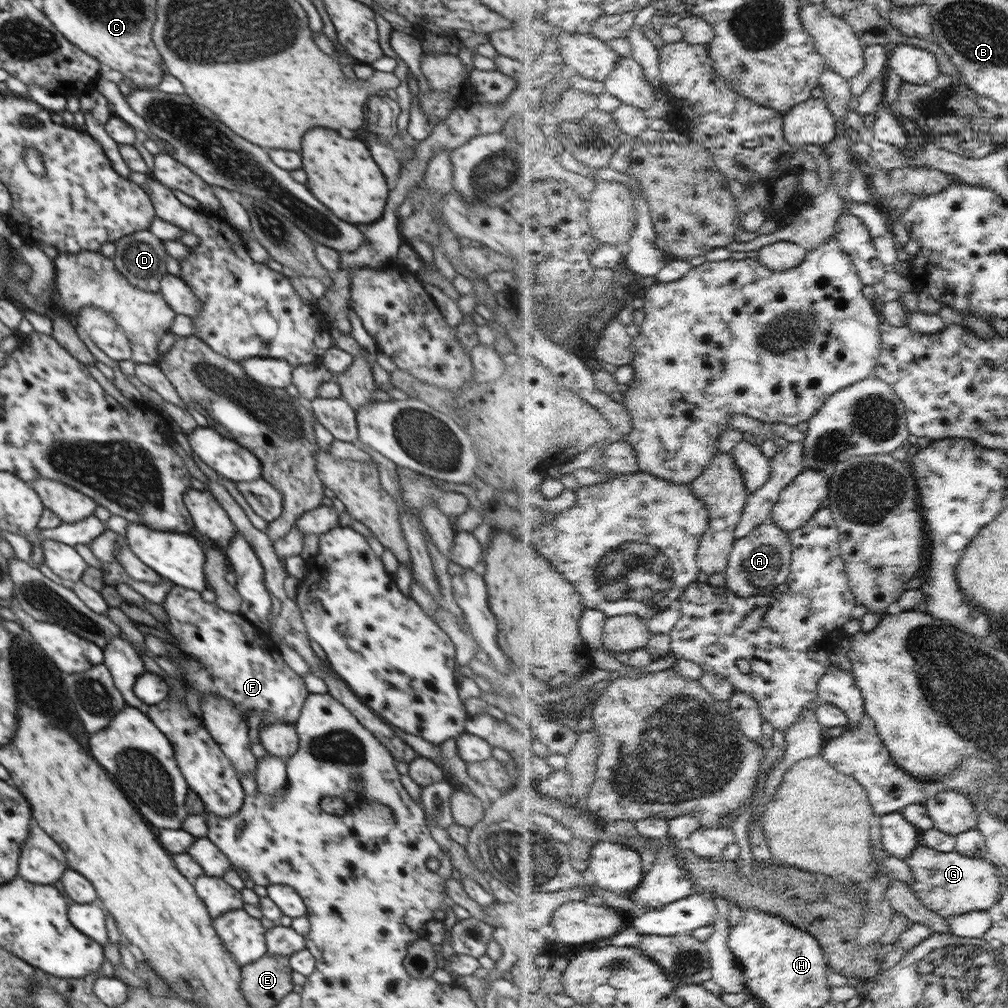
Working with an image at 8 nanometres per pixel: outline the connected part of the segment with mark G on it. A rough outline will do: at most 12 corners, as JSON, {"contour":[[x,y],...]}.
{"contour":[[922,844],[906,862],[944,919],[987,912],[1007,887],[991,858]]}

